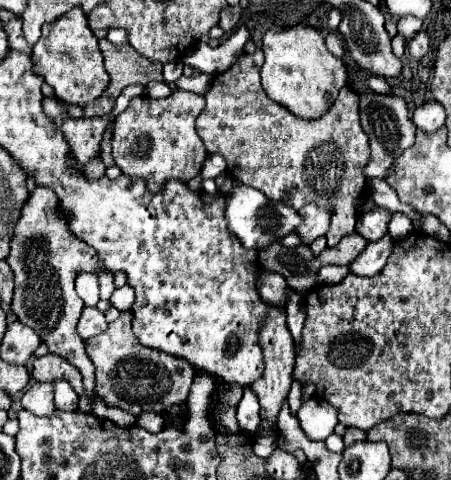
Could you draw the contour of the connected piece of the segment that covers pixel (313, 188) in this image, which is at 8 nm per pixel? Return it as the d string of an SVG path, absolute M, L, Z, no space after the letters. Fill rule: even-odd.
M256 50L254 54L242 54L226 72L214 76L210 90L206 92L206 106L196 118L196 132L202 138L208 154L220 154L228 164L228 172L246 186L254 186L266 196L274 196L278 200L280 196L290 194L290 200L292 204L296 204L296 208L298 202L334 206L336 212L332 216L330 230L326 232L326 240L328 246L336 246L340 238L354 232L358 220L354 200L358 196L366 196L368 192L368 180L362 174L362 168L368 162L368 136L364 136L360 128L358 94L350 86L344 86L334 104L320 118L304 120L266 96L260 84L262 62L264 56L260 50Z

